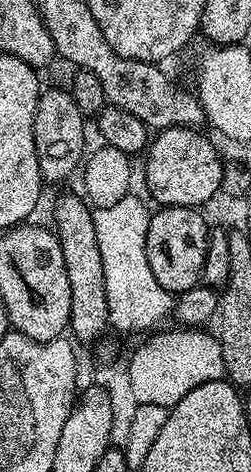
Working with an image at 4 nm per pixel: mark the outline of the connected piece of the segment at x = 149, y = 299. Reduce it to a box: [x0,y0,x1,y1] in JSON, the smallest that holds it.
[92,194,175,332]

